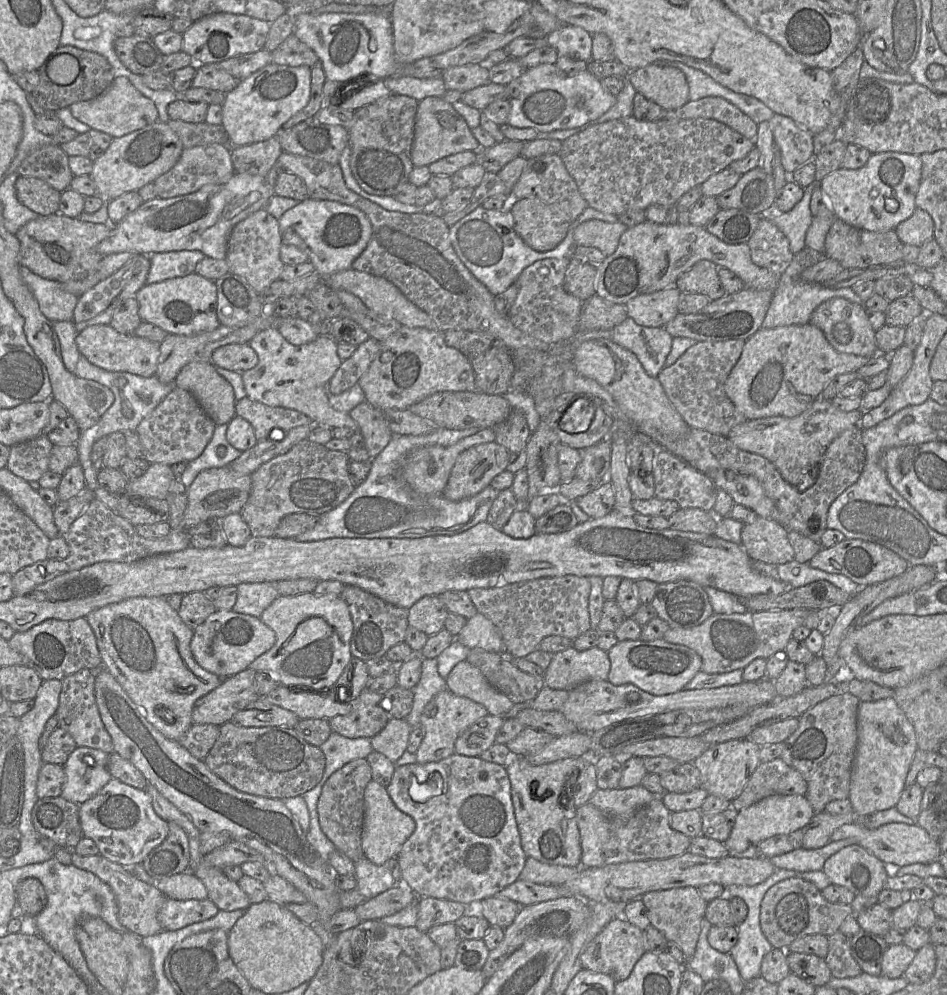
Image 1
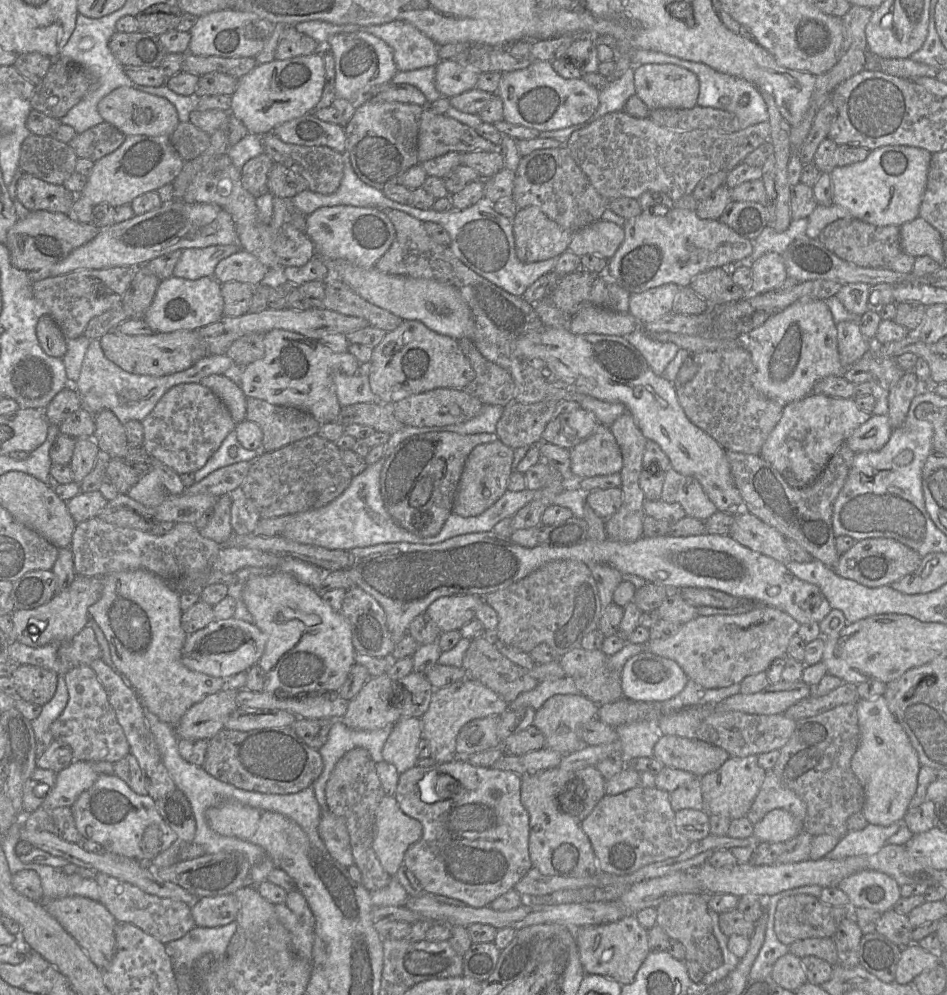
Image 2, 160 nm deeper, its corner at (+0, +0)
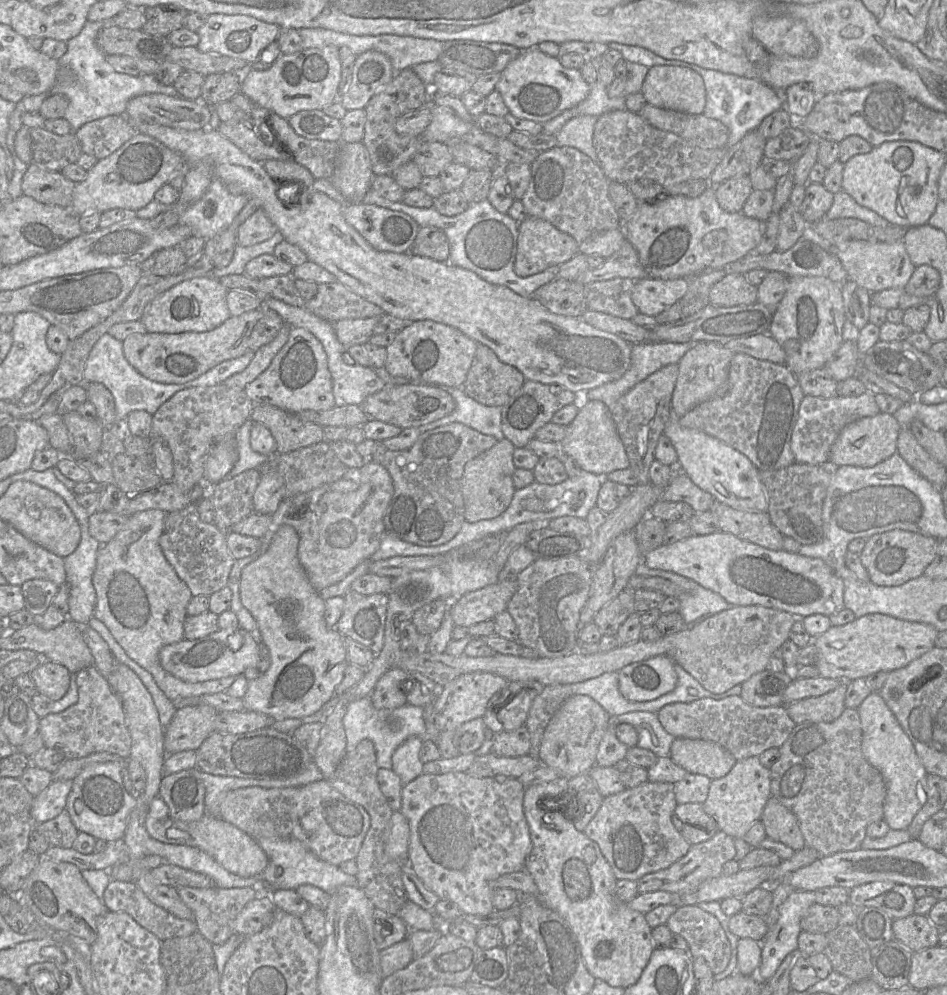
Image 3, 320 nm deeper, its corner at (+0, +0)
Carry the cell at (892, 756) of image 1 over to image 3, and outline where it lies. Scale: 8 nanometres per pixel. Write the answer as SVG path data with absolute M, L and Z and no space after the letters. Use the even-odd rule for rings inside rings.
M878 692L869 694L857 709L862 726L862 753L880 771L886 787L883 820L892 830L905 830L927 801L927 771L893 712Z

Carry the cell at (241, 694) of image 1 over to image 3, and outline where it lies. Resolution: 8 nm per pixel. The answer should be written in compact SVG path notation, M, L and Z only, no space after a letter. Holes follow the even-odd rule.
M206 704L180 707L164 731L164 750L167 755L194 750L215 731L218 711Z

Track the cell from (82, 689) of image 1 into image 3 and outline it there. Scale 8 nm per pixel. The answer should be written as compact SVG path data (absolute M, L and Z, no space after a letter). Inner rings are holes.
M94 666L75 674L78 701L59 713L50 713L40 718L39 734L46 748L61 750L66 759L78 759L97 752L108 752L121 758L130 758L131 735L120 698L108 680Z

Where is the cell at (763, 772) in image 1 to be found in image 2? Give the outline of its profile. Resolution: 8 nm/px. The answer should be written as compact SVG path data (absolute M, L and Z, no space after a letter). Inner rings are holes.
M767 771L746 818L756 824L774 809L784 809L801 821L806 818L804 801L794 791L781 784L772 771Z

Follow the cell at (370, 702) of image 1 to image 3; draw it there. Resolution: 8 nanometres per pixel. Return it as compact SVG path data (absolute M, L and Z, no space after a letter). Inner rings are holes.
M392 667L377 681L370 694L376 709L395 709L407 702L407 694L403 690L404 682L408 680L408 672Z

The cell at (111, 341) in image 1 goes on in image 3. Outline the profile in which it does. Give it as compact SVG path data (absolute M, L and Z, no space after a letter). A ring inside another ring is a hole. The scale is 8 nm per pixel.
M261 309L231 315L221 325L206 332L131 334L122 341L124 356L131 366L150 380L165 384L184 383L198 378L223 361L246 353L250 334L261 316Z

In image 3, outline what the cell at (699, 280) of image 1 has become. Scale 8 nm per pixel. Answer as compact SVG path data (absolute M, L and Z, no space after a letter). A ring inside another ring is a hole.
M728 273L712 286L709 294L710 304L733 307L756 303L758 300L757 287L749 283L744 274Z

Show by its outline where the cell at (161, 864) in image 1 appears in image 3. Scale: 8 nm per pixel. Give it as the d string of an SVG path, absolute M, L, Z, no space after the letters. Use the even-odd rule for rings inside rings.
M198 768L182 770L173 774L163 775L159 797L169 808L170 814L177 820L183 822L194 822L205 815L205 785Z

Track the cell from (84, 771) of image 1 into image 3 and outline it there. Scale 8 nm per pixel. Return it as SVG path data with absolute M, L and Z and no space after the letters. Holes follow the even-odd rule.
M55 780L34 797L31 817L34 826L57 817L66 810L68 795L72 788L73 780Z

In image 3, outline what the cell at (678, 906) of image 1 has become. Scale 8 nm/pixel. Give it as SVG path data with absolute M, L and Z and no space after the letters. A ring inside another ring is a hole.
M698 905L678 906L665 924L682 936L692 959L703 958L714 975L723 972L731 958L731 947L719 920Z

